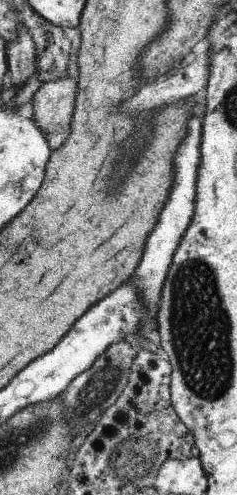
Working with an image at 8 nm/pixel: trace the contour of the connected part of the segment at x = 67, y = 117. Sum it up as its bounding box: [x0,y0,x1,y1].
[30,76,76,152]

